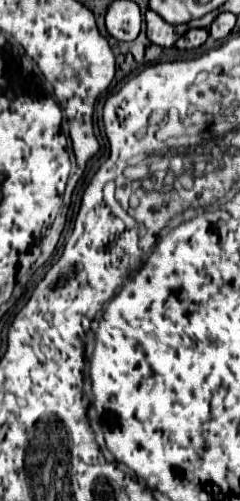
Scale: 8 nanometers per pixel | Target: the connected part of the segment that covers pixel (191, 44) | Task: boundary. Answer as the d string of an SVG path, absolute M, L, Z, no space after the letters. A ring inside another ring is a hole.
M189 29L179 41L177 41L177 49L195 49L201 47L207 41L207 31L205 29Z

